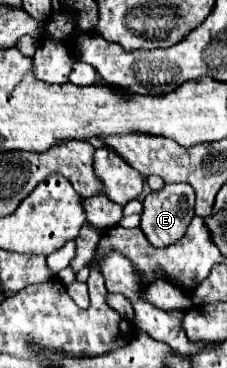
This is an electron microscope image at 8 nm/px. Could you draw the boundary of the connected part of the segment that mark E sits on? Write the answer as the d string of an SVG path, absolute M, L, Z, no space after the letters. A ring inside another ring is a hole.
M166 184L164 190L152 192L144 198L140 228L154 248L166 248L184 236L192 218L194 218L194 190L188 184Z

